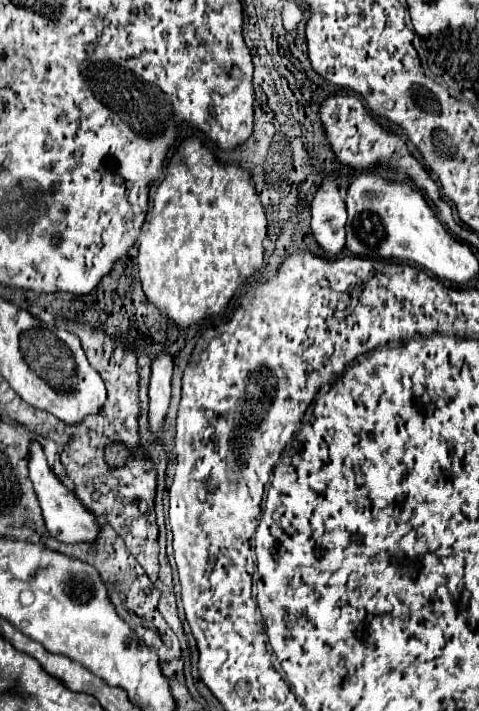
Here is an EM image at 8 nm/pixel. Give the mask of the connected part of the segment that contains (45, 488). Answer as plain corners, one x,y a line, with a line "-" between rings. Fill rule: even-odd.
31,442
29,448
31,448
29,450
29,478
31,478
35,494
39,498
39,506
43,510
43,520
45,520
45,526
49,530
49,536
59,540
59,542
69,542
69,544
95,540
95,536
99,532
97,518
79,502
77,496
71,496
71,492
61,484
61,480
51,472
41,444

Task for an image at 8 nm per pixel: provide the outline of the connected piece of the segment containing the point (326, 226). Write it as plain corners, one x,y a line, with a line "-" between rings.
323,180
319,192
313,198
311,214
311,230
319,248
329,258
341,254
341,250
345,248
347,208
335,180

